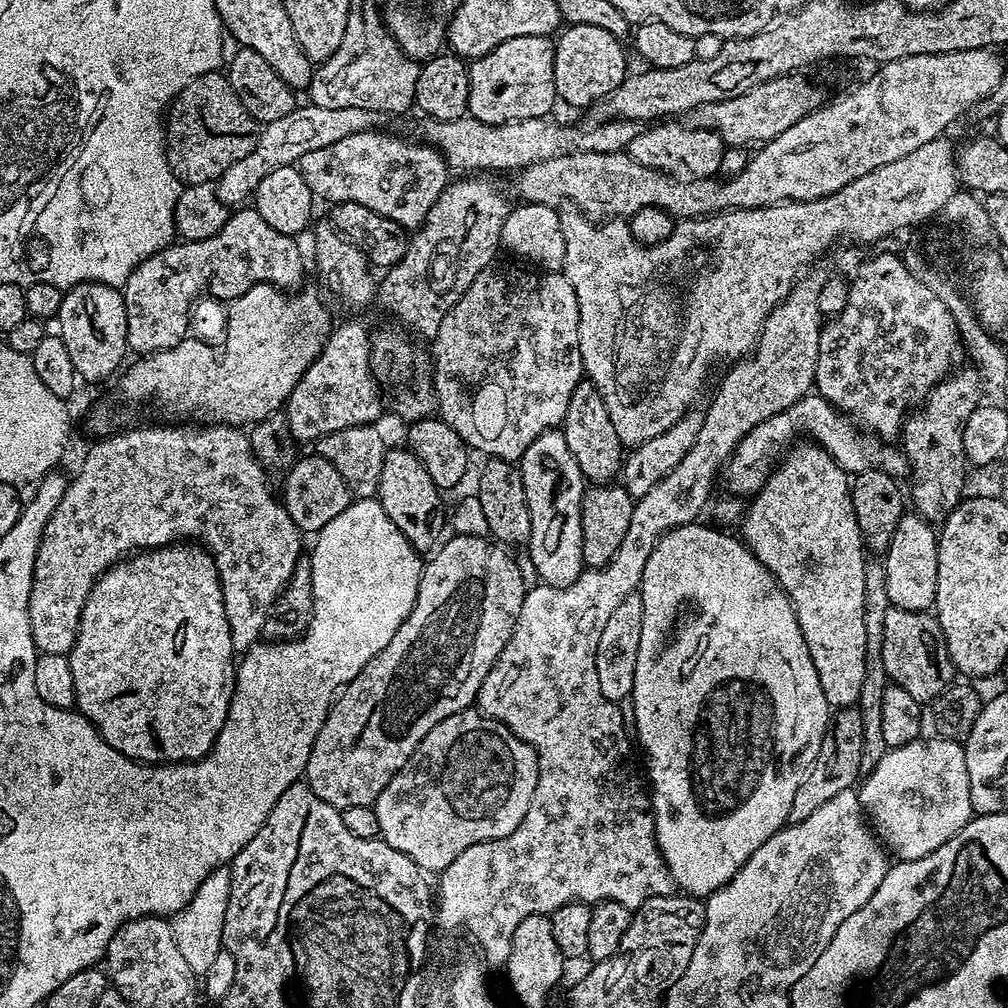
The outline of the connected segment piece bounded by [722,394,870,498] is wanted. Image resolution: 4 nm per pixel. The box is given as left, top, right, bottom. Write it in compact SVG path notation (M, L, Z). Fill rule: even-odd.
M809 394L803 396L794 406L790 406L784 412L774 414L769 420L754 426L754 430L745 434L742 442L734 449L732 456L722 469L722 484L724 480L725 486L732 491L729 493L733 497L755 496L771 476L782 453L789 447L788 440L794 439L797 432L804 432L807 428L812 428L812 436L816 439L813 441L819 447L825 448L834 458L834 462L842 466L844 472L859 474L870 467L868 450L863 440L865 437L857 432L855 425L850 423L848 417L841 416L835 406L823 400L819 394Z

